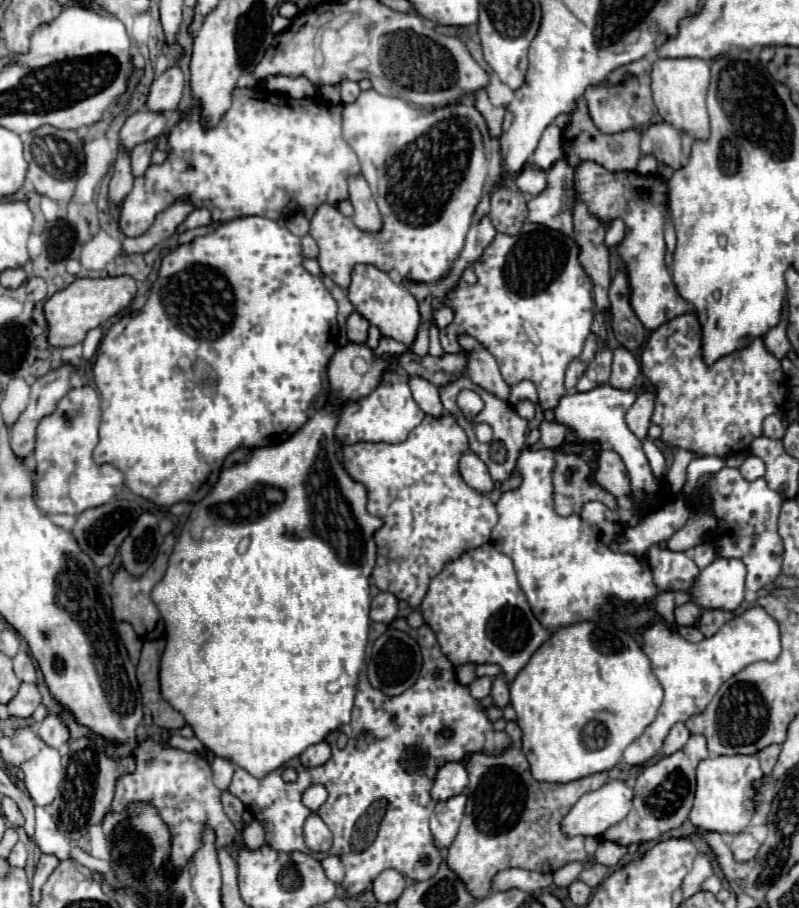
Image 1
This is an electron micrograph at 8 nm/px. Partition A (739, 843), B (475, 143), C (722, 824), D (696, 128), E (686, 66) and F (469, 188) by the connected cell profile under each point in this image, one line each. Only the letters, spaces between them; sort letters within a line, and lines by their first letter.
A
B F
C
D E

